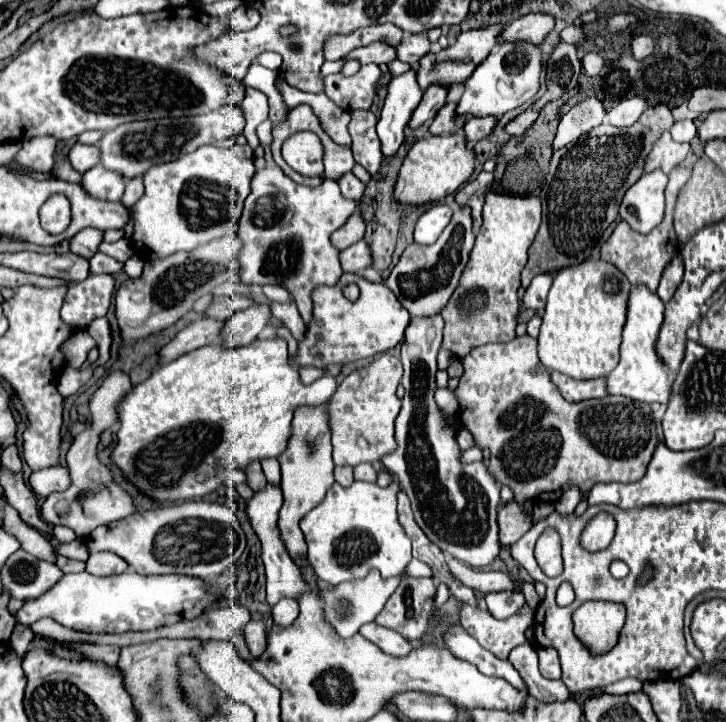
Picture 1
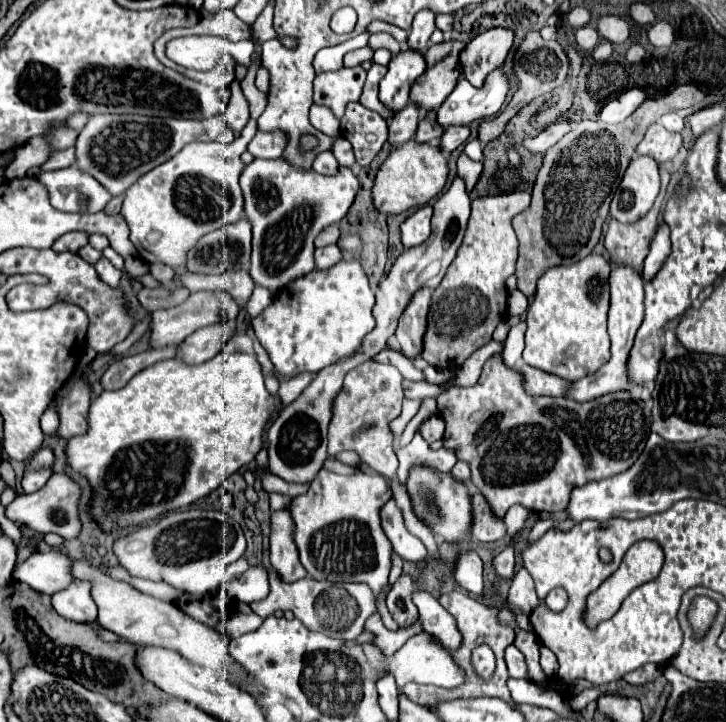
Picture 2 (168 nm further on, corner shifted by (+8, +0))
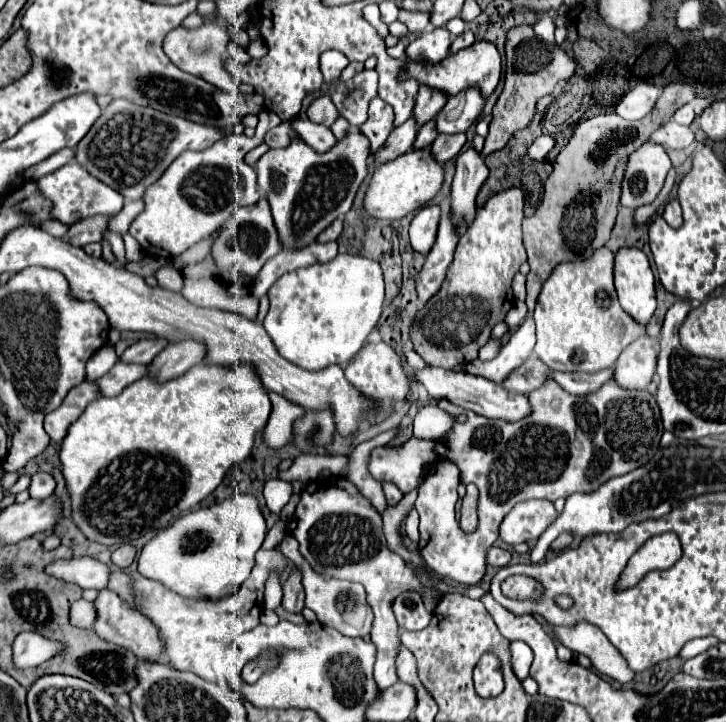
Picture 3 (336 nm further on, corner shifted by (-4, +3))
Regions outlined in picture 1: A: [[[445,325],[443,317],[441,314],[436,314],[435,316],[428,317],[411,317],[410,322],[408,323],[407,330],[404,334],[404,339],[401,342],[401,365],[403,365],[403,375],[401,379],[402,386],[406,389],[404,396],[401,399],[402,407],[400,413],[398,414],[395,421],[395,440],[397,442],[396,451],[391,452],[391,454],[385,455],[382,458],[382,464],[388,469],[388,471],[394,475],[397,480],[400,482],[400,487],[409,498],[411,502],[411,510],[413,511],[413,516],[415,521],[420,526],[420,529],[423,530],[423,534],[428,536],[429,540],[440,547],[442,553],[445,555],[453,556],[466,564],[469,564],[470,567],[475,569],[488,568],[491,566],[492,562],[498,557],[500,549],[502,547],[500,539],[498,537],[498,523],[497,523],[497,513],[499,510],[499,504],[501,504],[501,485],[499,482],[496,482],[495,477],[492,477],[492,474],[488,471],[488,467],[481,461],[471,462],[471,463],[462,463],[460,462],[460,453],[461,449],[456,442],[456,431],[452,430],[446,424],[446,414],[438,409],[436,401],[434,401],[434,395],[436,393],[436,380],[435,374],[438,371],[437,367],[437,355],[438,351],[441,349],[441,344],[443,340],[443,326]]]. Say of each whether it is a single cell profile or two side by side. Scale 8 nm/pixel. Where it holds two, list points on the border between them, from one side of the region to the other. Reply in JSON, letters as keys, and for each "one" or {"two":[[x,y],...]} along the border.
{"A":"one"}

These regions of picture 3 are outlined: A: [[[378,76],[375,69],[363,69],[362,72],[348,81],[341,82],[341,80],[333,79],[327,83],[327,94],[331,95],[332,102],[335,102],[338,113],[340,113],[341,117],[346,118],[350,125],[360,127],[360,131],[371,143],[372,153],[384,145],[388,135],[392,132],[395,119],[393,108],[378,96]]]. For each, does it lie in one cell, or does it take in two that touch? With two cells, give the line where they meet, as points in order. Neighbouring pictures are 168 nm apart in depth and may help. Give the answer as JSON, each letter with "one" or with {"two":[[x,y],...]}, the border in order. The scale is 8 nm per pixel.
{"A":{"two":[[377,96],[368,104],[367,118],[358,125]]}}

